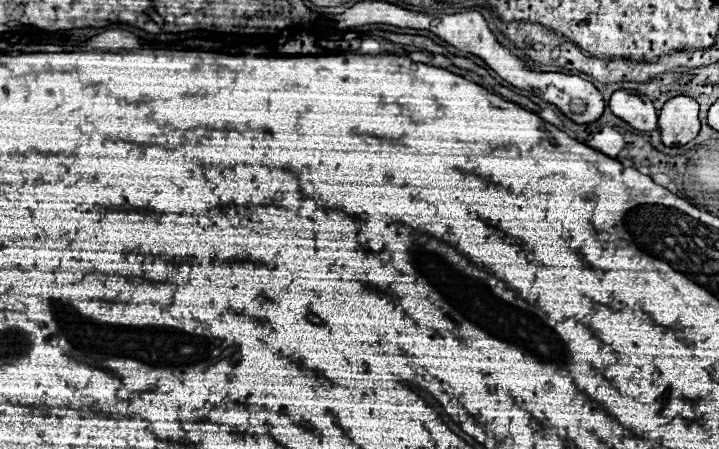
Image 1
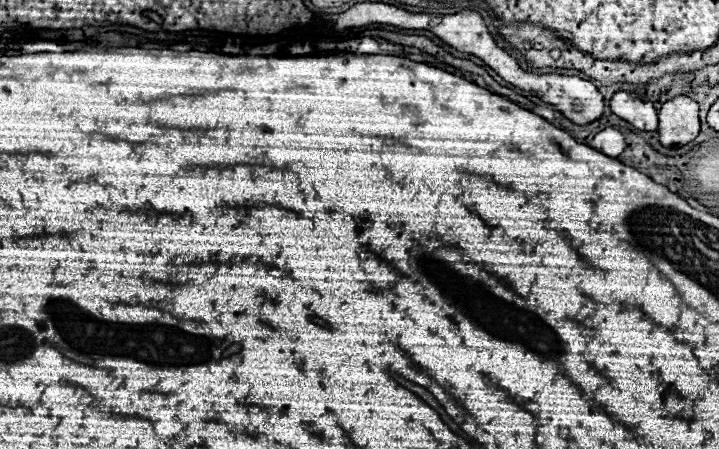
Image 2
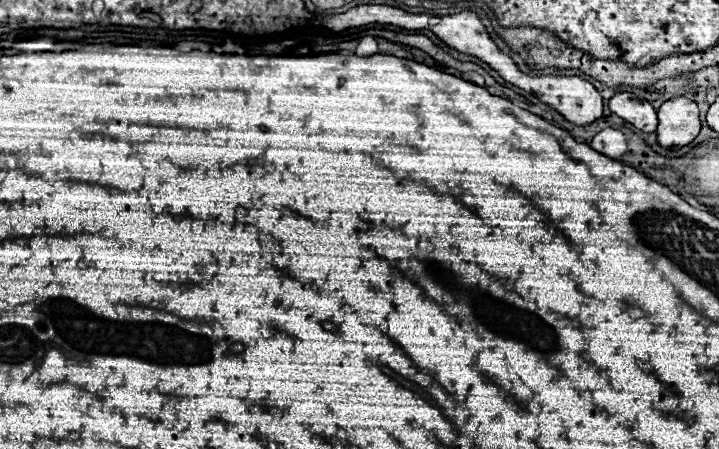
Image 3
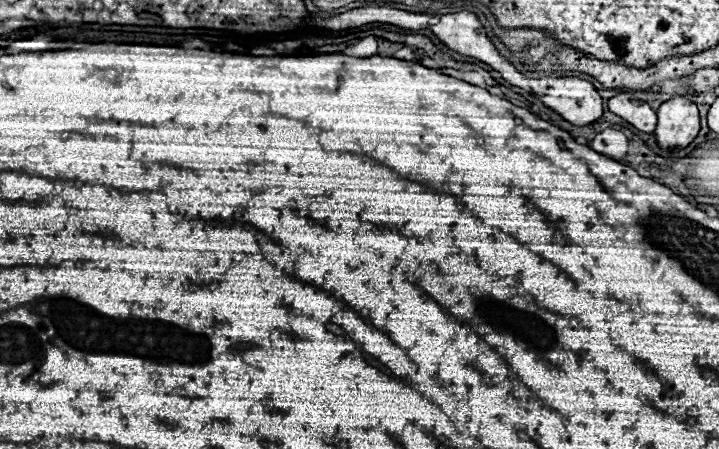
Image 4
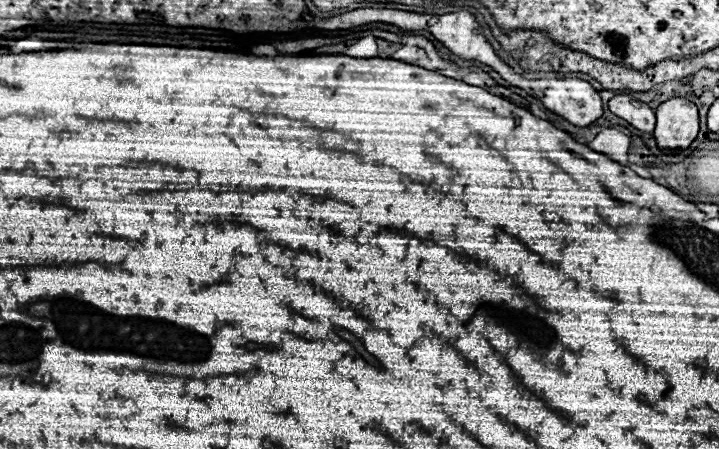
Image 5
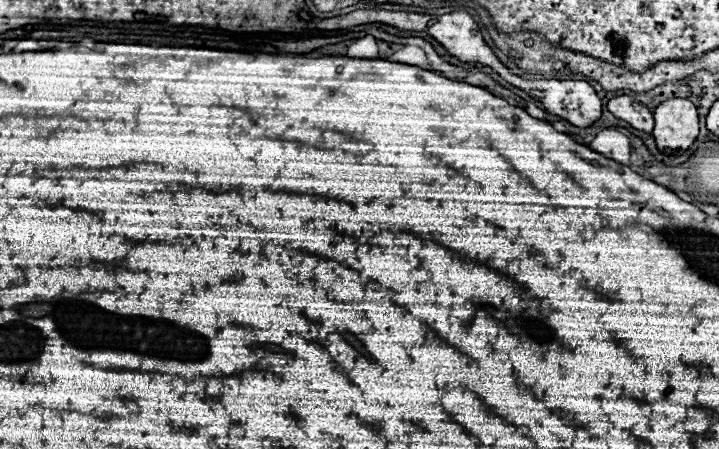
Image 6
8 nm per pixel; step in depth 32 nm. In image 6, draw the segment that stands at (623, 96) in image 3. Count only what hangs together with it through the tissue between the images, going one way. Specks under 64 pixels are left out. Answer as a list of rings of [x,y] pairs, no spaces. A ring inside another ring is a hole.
[[[616,96],[616,98],[612,98],[608,102],[608,110],[616,118],[626,120],[636,130],[642,130],[642,132],[650,134],[652,128],[654,128],[654,114],[652,114],[652,110],[646,104],[636,102],[632,96]]]

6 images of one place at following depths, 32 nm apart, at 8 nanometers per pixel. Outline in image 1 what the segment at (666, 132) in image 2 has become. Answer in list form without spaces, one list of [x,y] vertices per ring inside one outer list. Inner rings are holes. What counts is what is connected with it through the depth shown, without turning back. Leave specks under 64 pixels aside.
[[[688,96],[670,98],[658,116],[658,126],[662,132],[662,142],[666,146],[688,144],[698,136],[698,102]]]

